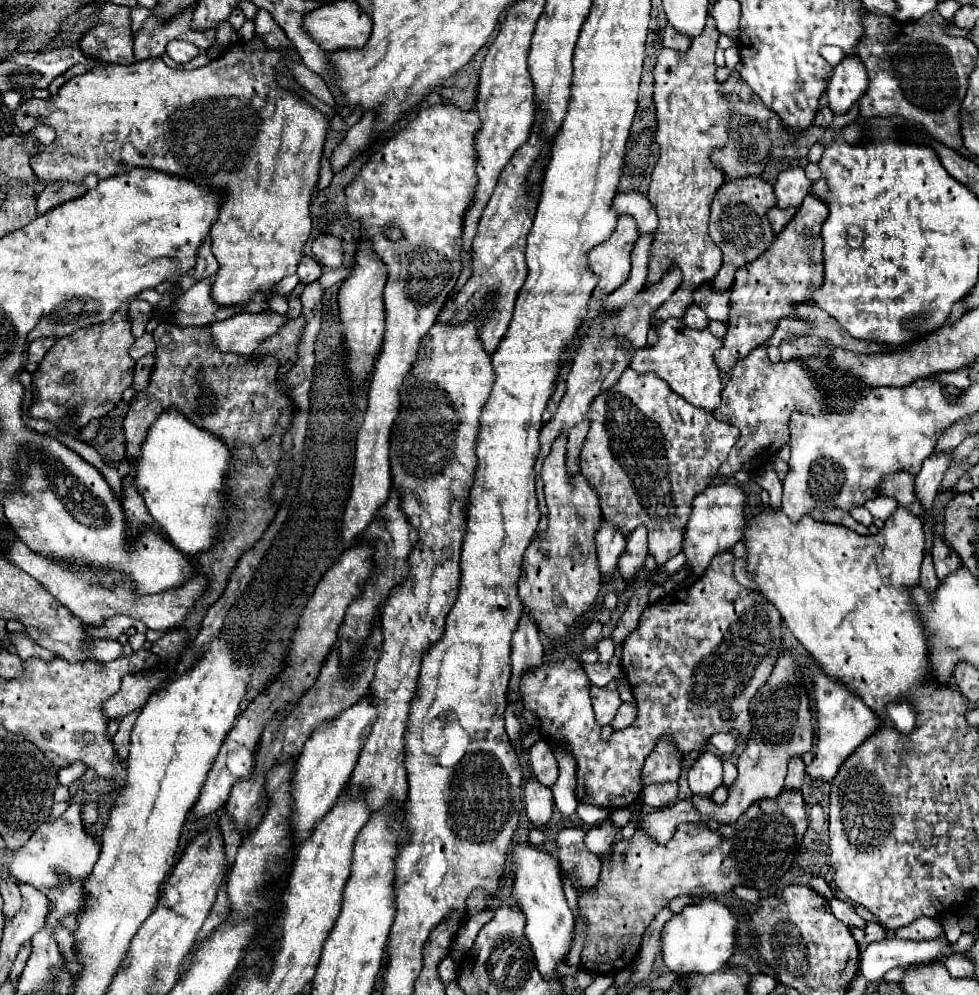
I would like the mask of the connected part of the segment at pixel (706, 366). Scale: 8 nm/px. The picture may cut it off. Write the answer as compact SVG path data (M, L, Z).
M665 320L657 326L657 344L651 348L639 348L633 352L631 366L637 374L653 372L661 380L667 382L667 386L685 398L689 404L703 408L707 412L713 412L721 404L721 372L713 360L713 354L723 346L719 338L715 338L709 330L691 330L681 320Z

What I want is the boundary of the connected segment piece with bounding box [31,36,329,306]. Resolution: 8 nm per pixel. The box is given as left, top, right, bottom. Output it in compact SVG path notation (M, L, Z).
M255 36L249 42L231 46L223 54L223 60L217 58L211 64L207 64L203 68L197 68L197 70L173 70L161 58L149 58L149 60L129 64L129 66L107 64L107 66L99 66L95 70L89 70L87 74L73 76L71 80L67 80L63 84L63 88L59 88L59 92L55 96L51 96L49 100L41 100L41 124L53 126L55 132L57 132L57 138L53 140L51 146L47 146L43 152L39 152L37 156L31 158L31 168L33 168L37 178L47 180L47 182L53 182L53 180L81 182L91 172L97 174L99 178L109 178L109 176L115 176L117 172L125 172L125 170L131 170L135 166L145 166L145 168L155 168L155 170L171 172L171 174L177 174L177 176L185 176L185 178L191 178L191 180L201 182L201 184L211 184L215 188L225 188L227 192L225 192L223 206L219 210L219 218L211 228L213 256L219 262L219 272L217 272L217 276L211 284L211 298L213 298L215 304L221 304L221 306L247 306L257 292L267 292L281 278L297 272L297 264L303 256L303 246L305 246L305 242L309 240L309 234L311 234L309 202L311 202L313 188L317 186L317 180L319 180L319 162L321 162L321 154L323 154L325 134L327 134L327 128L329 128L327 118L319 110L315 110L313 106L303 102L297 94L281 88L275 82L277 74L291 76L291 72L287 70L285 62L283 62L283 54L285 54L283 50L279 52L279 50L267 48Z

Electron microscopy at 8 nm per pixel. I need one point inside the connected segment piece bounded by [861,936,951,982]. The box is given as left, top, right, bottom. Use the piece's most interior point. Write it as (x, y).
(879, 958)

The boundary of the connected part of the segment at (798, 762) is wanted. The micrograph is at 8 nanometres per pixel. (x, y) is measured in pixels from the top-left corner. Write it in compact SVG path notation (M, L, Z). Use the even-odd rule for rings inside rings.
M793 756L793 760L789 760L787 778L785 778L785 788L789 788L789 790L799 790L803 778L805 778L805 764L803 764L801 756Z

